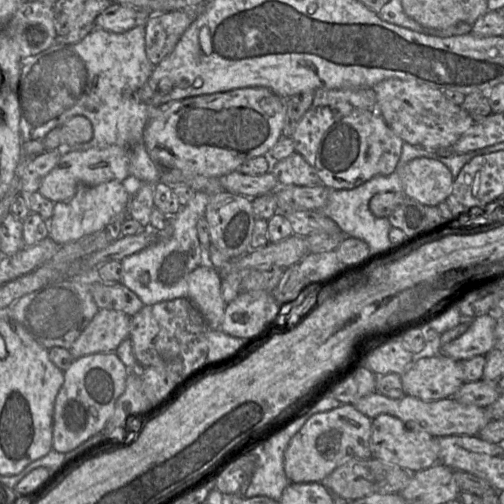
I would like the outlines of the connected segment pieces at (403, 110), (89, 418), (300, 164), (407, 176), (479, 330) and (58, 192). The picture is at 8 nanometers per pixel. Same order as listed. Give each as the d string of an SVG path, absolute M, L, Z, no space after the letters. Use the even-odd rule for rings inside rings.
M388 78L373 88L388 126L406 143L437 150L452 146L475 123L460 105L450 102L436 88L399 78Z
M115 352L86 355L75 359L64 372L64 383L54 406L52 449L67 453L103 430L123 394L129 369Z
M298 152L276 161L271 173L278 180L279 186L314 187L321 185L316 170Z
M420 157L402 168L404 195L425 206L437 206L450 195L454 178L439 160Z
M488 313L470 321L469 327L459 338L440 346L439 353L456 361L485 355L498 344L495 336L497 320Z
M119 145L64 152L57 165L43 178L38 192L54 203L68 201L79 186L96 186L112 180L123 182L130 176L129 164L129 150Z

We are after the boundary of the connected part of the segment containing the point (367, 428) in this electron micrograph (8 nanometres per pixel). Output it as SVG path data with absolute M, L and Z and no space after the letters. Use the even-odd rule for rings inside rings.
M343 404L340 407L310 417L291 438L284 452L284 470L290 483L321 482L337 467L352 459L372 457L371 428L372 419L361 413L354 404Z

